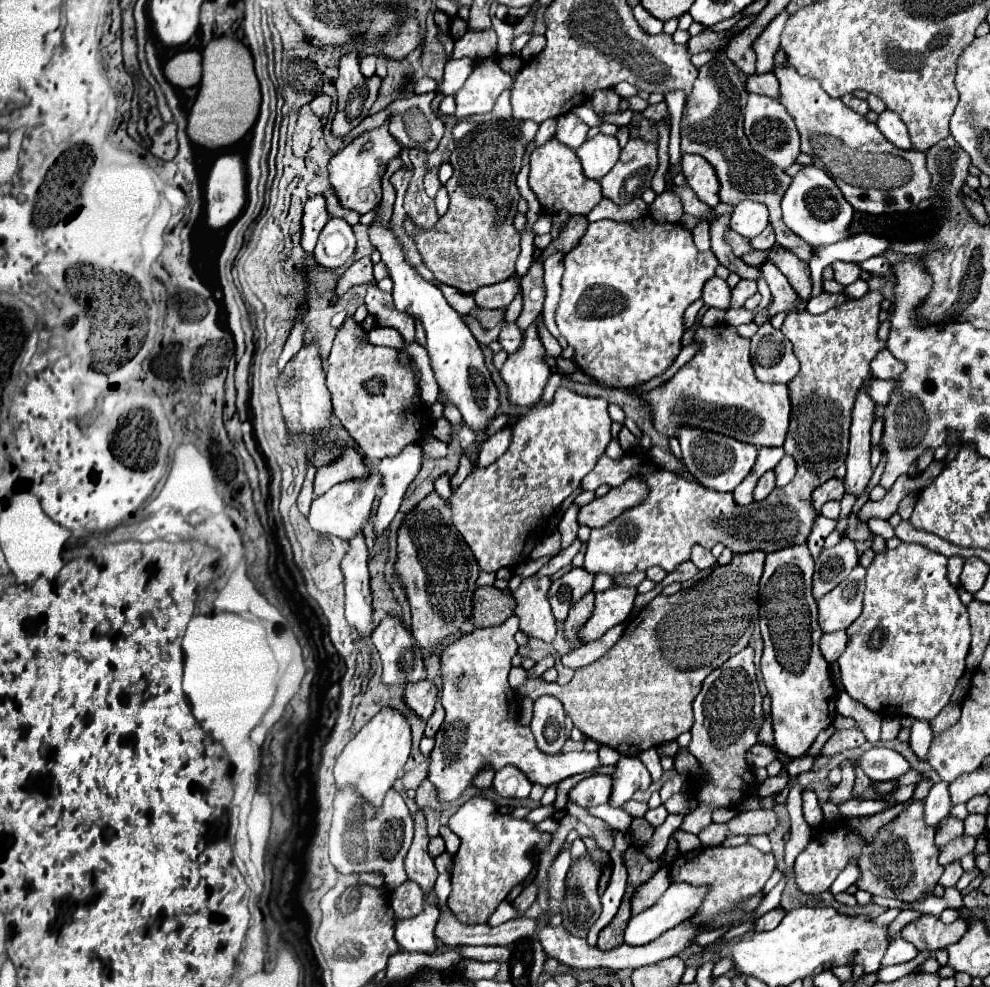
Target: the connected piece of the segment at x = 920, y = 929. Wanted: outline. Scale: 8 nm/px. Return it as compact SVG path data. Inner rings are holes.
M921 916L913 922L909 922L901 930L901 938L911 942L917 950L941 950L957 940L967 932L967 922L963 918L955 920L953 924L943 924L935 916Z

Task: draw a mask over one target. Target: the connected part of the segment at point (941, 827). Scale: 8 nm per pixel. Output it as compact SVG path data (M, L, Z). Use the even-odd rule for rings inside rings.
M947 816L945 820L941 820L941 824L938 824L937 830L935 830L935 846L937 848L947 846L951 840L955 840L957 836L961 836L963 832L963 822L957 820L957 818L953 818L953 816Z

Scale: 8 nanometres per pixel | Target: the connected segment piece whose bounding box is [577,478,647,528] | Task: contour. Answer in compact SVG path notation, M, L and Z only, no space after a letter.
M629 478L629 482L609 490L609 494L605 494L603 498L595 498L591 504L579 508L577 522L589 528L601 528L617 518L623 510L639 504L645 496L647 486L643 482L637 482L637 478Z

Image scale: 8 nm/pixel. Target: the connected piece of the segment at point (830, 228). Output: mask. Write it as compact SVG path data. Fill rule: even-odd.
M815 164L803 166L797 172L797 176L793 176L791 186L783 196L781 208L783 208L783 222L809 246L835 244L837 240L845 240L849 236L853 206L841 196L841 190L831 180L831 176L825 170L817 168Z

